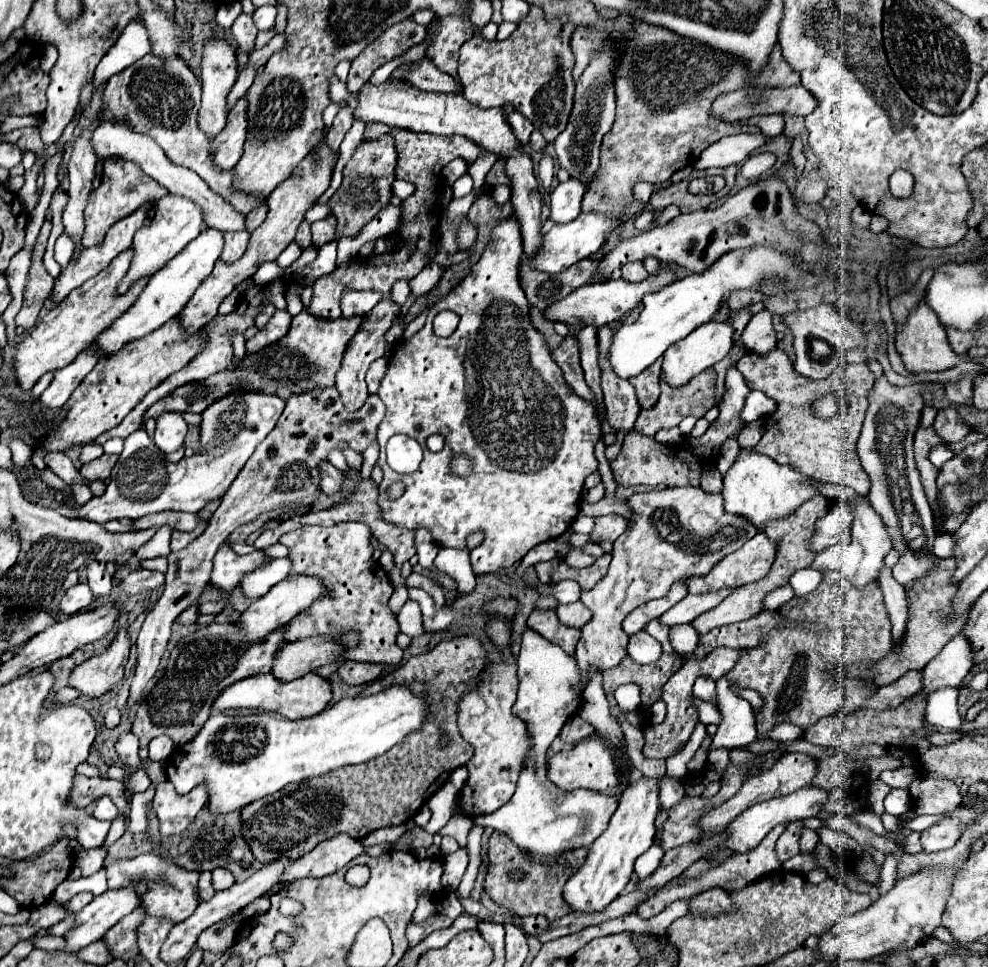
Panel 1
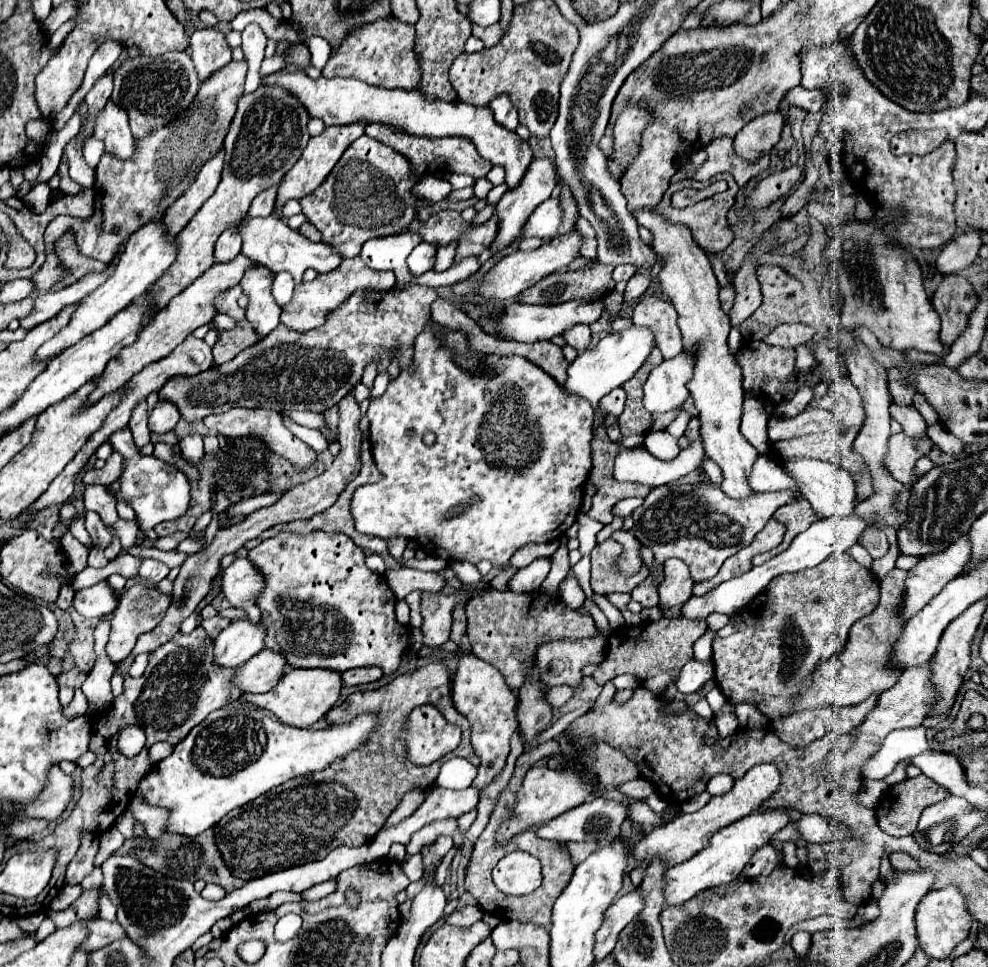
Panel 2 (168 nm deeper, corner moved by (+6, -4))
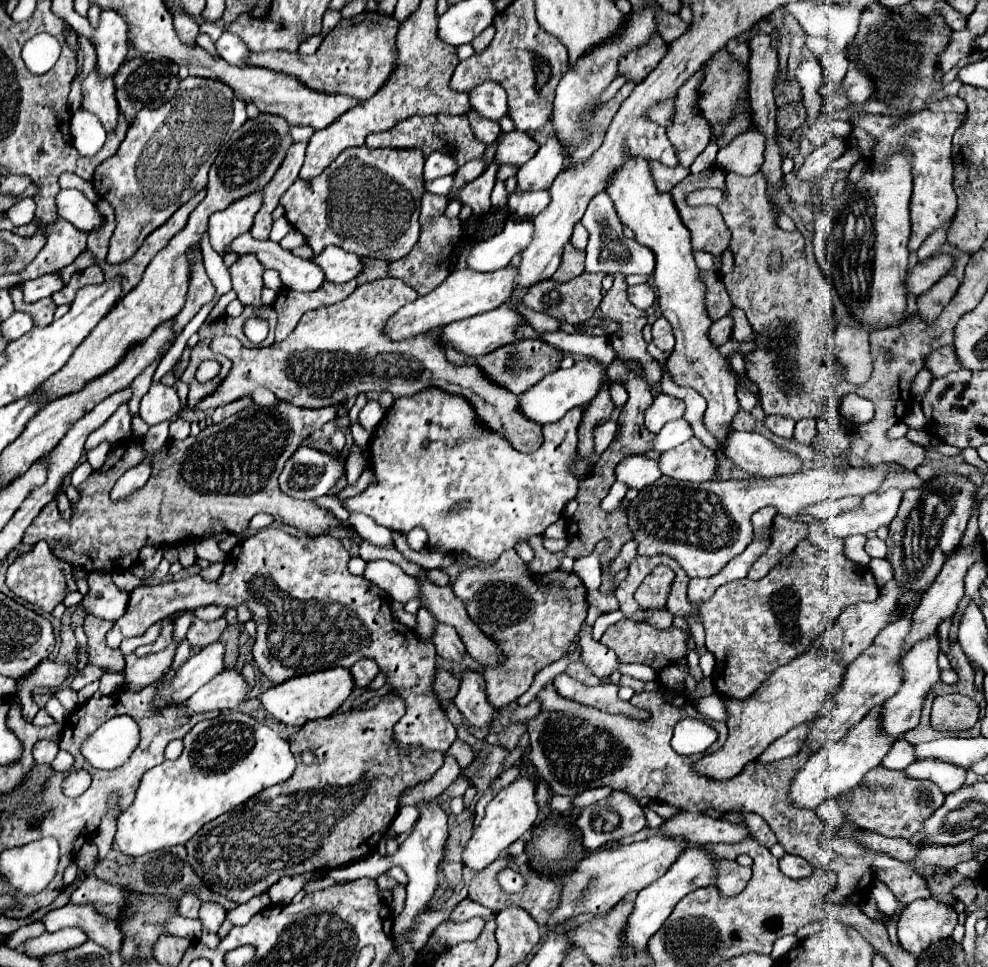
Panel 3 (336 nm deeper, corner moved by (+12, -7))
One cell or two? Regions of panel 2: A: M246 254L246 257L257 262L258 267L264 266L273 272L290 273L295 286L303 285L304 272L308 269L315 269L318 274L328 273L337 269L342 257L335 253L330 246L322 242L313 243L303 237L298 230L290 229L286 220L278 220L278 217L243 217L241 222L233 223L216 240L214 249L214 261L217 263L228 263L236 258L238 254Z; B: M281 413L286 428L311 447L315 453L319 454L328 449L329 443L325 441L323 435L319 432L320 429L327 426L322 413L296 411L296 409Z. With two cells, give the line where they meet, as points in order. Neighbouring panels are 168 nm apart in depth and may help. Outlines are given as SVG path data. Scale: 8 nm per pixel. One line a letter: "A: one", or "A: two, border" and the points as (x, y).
A: two, border (239, 222), (238, 234), (241, 239), (241, 251)
B: two, border (282, 415), (304, 426), (315, 428), (318, 431)

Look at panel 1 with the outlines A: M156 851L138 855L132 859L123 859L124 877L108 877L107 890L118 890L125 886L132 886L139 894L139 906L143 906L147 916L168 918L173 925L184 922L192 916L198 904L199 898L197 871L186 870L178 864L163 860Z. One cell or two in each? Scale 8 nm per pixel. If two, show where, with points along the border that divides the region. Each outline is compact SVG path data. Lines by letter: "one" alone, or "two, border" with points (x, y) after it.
A: one

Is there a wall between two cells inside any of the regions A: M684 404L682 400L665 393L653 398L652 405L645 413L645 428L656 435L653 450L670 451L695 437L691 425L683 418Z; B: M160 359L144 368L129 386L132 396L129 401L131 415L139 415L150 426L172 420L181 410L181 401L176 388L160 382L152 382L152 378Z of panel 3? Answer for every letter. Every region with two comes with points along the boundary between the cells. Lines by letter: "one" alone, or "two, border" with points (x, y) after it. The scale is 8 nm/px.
A: two, border (682, 418), (670, 420), (657, 435)
B: two, border (152, 382), (138, 404), (139, 414)

